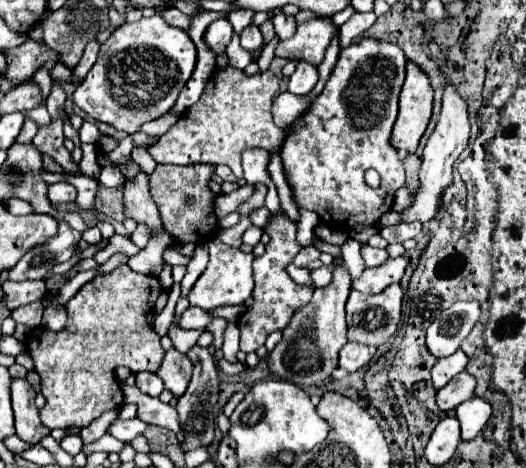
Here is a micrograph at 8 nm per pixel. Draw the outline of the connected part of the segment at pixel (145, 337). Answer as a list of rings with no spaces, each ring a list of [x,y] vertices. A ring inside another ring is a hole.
[[[123,264],[107,274],[95,276],[85,286],[81,286],[81,290],[65,304],[69,320],[63,330],[51,332],[39,326],[29,332],[27,352],[31,354],[35,362],[35,370],[43,380],[41,394],[45,396],[45,406],[41,408],[41,420],[47,428],[71,428],[71,426],[85,428],[95,418],[99,418],[105,410],[119,408],[123,404],[123,394],[115,378],[117,366],[127,366],[133,374],[143,370],[155,372],[161,366],[165,350],[161,348],[155,330],[149,324],[145,324],[145,316],[149,314],[149,310],[155,308],[155,300],[159,298],[161,292],[163,288],[155,276],[137,274],[127,264]]]

